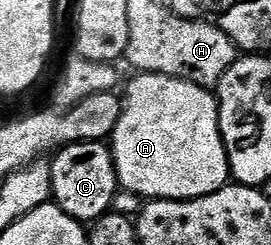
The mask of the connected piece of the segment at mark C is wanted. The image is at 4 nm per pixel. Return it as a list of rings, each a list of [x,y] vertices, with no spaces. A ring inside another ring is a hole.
[[[72,142],[55,151],[50,162],[52,168],[51,201],[66,216],[85,224],[95,223],[113,209],[118,183],[111,145],[104,142]]]

